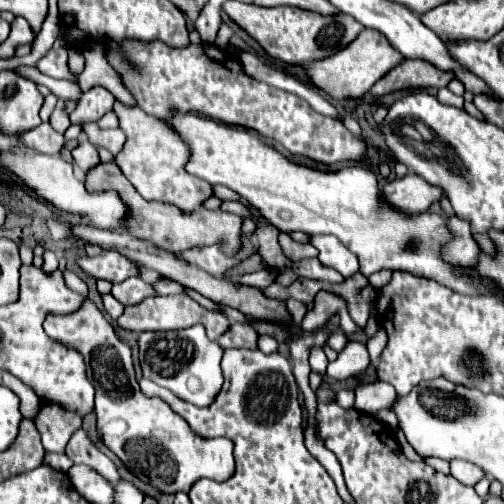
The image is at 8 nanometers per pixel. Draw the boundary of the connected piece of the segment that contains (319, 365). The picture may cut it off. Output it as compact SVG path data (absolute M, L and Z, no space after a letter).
M311 348L309 350L309 364L311 364L311 370L317 372L317 374L323 374L325 368L327 368L327 356L323 352L323 348Z

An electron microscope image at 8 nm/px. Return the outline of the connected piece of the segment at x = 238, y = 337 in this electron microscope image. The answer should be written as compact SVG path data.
M233 324L227 332L223 332L217 342L227 348L257 348L257 332L249 324Z

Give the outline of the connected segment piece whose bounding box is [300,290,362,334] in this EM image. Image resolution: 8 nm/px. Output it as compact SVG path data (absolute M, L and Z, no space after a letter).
M327 290L317 292L314 298L313 310L307 312L307 316L303 318L303 324L300 325L300 329L305 330L305 332L313 332L319 326L323 326L329 320L329 316L337 313L340 315L341 321L345 321L345 325L342 325L345 333L351 334L362 330L351 319L345 300L341 296L337 296L337 294L327 292Z

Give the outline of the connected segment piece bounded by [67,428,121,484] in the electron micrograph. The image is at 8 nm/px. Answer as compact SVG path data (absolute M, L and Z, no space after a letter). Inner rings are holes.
M83 428L75 430L67 444L67 456L75 462L75 464L85 464L97 472L101 472L101 476L105 476L111 484L117 484L121 480L115 462L105 456L99 448L95 448L95 444L89 440L87 432Z

